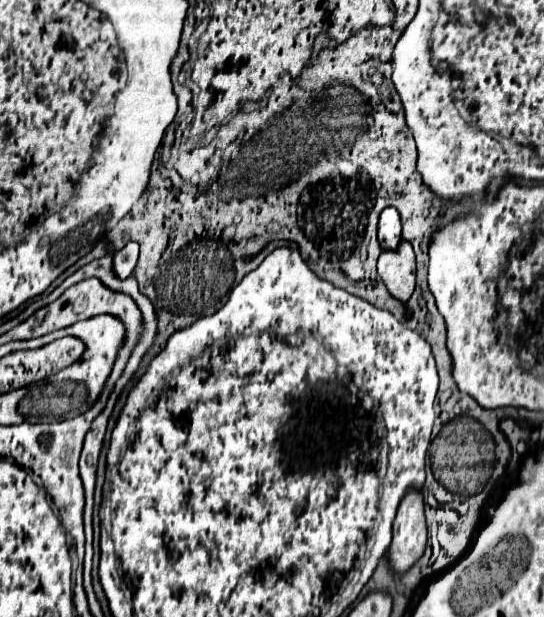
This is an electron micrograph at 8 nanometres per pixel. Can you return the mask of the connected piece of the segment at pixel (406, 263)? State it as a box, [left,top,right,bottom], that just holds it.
[378,239,416,301]

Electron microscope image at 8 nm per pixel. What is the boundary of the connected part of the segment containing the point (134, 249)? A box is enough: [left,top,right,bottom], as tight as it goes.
[114,241,140,279]

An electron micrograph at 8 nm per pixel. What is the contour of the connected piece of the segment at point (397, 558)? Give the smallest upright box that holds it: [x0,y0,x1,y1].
[390,489,426,571]

